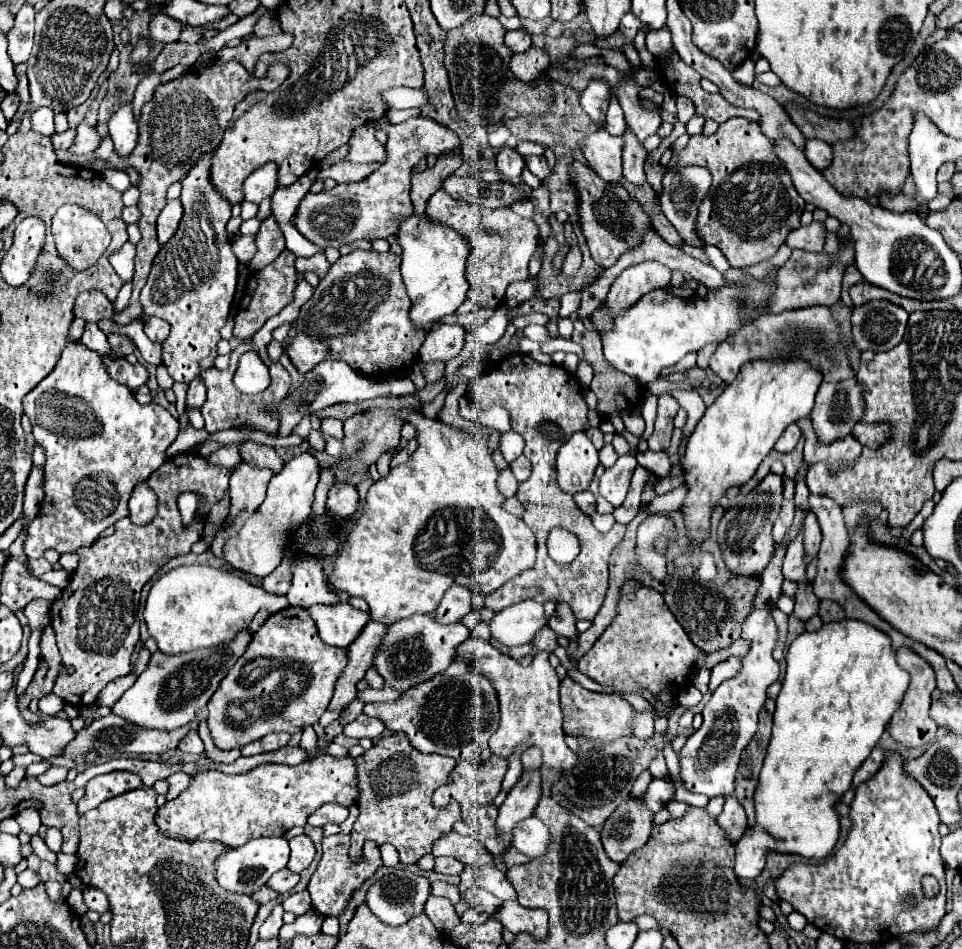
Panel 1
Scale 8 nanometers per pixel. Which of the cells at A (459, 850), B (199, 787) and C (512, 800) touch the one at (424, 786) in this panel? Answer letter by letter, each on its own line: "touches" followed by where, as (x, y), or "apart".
A: touches (438, 838)
B: touches (356, 780)
C: apart

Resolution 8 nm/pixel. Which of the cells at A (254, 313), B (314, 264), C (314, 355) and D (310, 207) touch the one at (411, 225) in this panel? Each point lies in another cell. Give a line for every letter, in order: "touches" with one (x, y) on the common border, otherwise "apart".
A: apart
B: apart
C: touches (409, 297)
D: touches (398, 219)

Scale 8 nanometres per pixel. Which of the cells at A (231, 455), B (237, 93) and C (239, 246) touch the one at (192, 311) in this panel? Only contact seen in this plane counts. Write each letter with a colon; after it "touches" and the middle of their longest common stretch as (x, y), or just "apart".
A: apart
B: touches (146, 282)
C: touches (234, 253)

